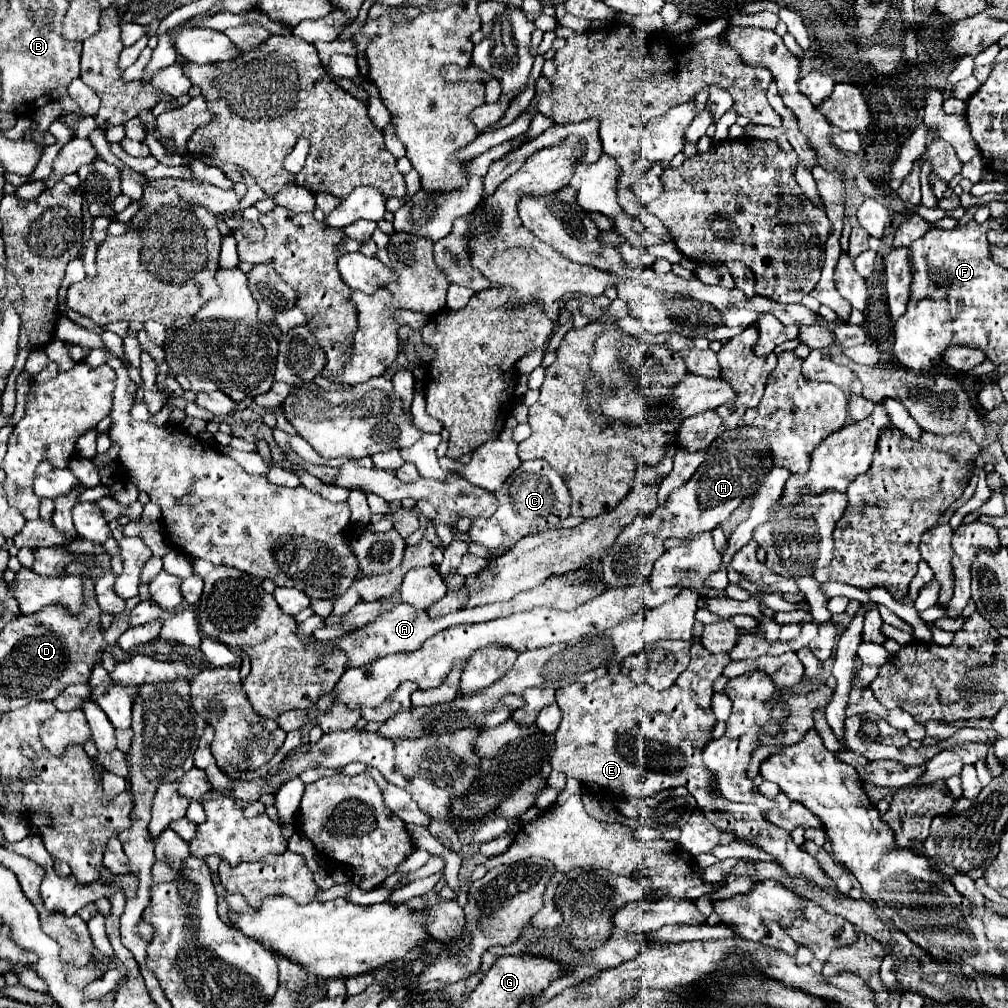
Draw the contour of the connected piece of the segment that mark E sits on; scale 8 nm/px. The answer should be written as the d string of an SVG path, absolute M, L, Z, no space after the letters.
M699 642L691 646L691 662L687 670L675 680L675 684L663 692L651 690L651 686L643 684L637 686L629 676L623 674L607 674L591 684L569 684L555 692L555 702L559 704L563 718L555 732L555 752L551 758L553 770L563 772L569 778L581 782L589 792L597 794L611 794L613 798L619 796L635 796L635 798L649 798L661 790L673 788L675 784L685 786L697 800L699 810L707 816L709 812L729 814L727 818L707 818L717 830L733 832L737 838L755 840L753 846L765 850L767 854L775 856L777 862L793 876L805 876L815 882L823 882L825 886L835 888L833 880L829 880L821 868L817 866L815 858L807 854L801 846L797 846L787 830L781 830L773 824L767 824L761 810L755 804L733 804L731 800L715 794L715 776L703 764L703 750L711 742L711 732L715 726L715 714L711 710L713 698L713 682L721 676L723 668L729 664L727 654L711 654Z

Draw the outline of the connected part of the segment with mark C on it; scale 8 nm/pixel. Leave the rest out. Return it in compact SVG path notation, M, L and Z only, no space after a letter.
M529 460L523 462L509 478L503 482L501 490L495 492L499 506L491 518L477 518L471 524L469 538L471 542L483 546L485 550L493 552L489 558L489 566L501 554L505 554L511 546L515 546L523 536L539 534L543 530L555 530L561 520L569 518L571 508L571 494L563 482L563 478L547 466L547 462Z

